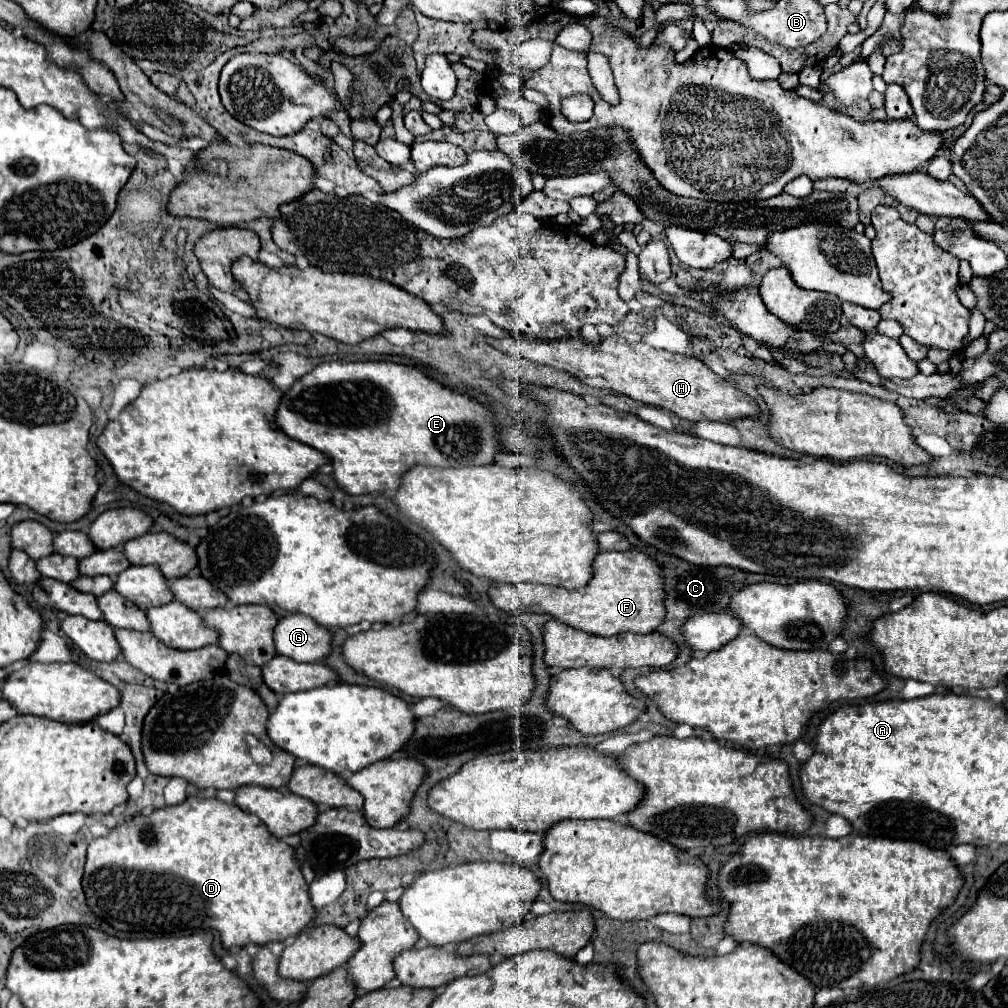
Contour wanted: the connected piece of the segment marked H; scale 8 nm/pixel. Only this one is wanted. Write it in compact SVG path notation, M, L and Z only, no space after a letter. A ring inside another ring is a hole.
M507 334L503 338L487 338L487 342L493 348L507 352L511 356L521 356L525 360L563 370L587 386L613 390L637 402L669 410L679 418L691 422L699 420L729 422L733 418L753 416L759 410L753 398L745 396L733 384L711 372L699 358L659 350L645 342L627 342L623 338L609 336L603 338L599 344L589 344L579 334L549 342L527 342Z

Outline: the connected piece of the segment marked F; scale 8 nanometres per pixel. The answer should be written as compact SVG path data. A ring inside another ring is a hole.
M639 550L599 552L593 562L593 578L581 590L565 590L541 584L497 584L489 590L493 604L505 612L545 612L597 636L621 632L649 634L665 620L665 580L657 560Z

